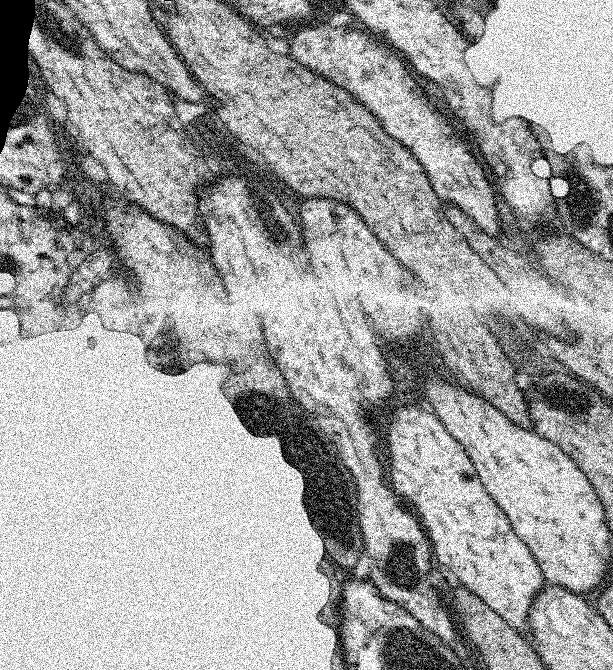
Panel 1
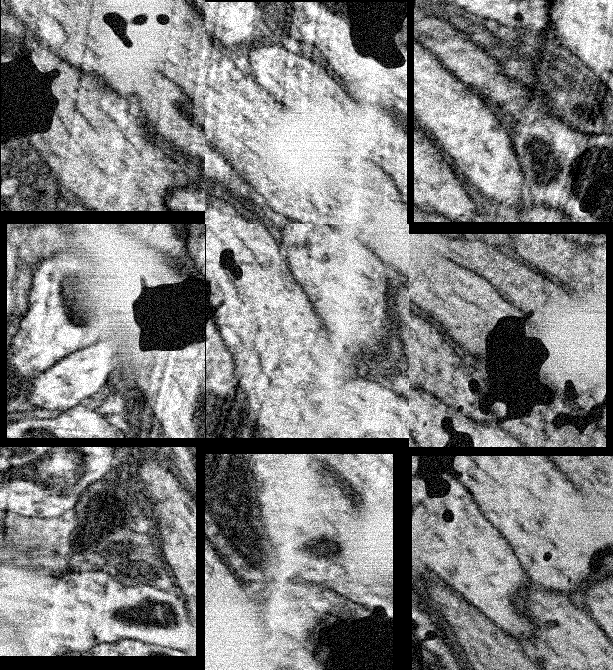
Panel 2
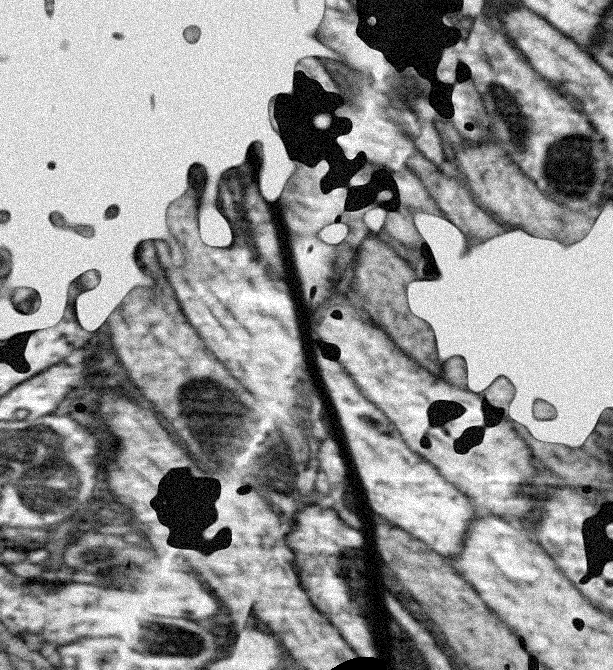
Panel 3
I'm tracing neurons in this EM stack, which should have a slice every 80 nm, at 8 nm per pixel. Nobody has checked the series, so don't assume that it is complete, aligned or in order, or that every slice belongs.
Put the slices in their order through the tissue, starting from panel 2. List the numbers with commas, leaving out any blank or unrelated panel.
2, 1, 3

